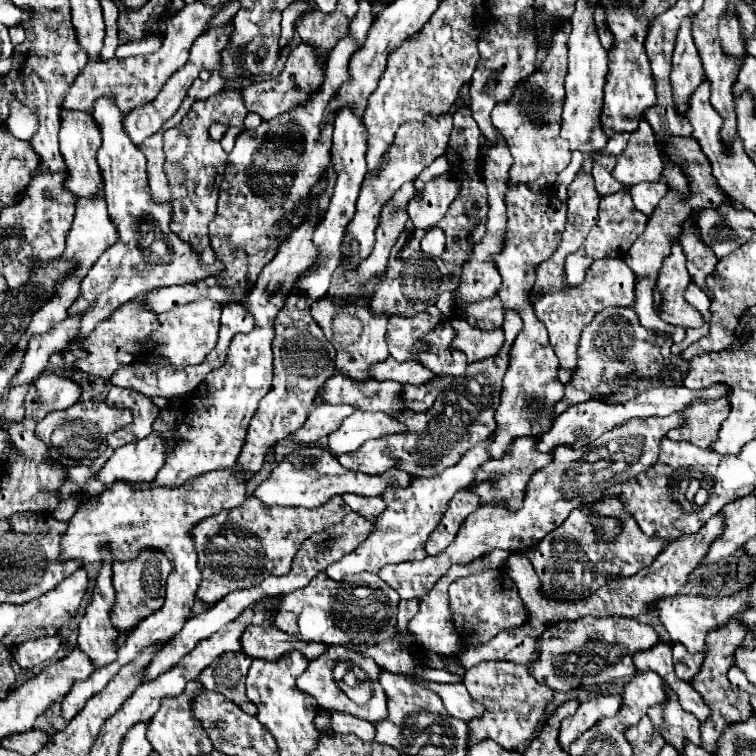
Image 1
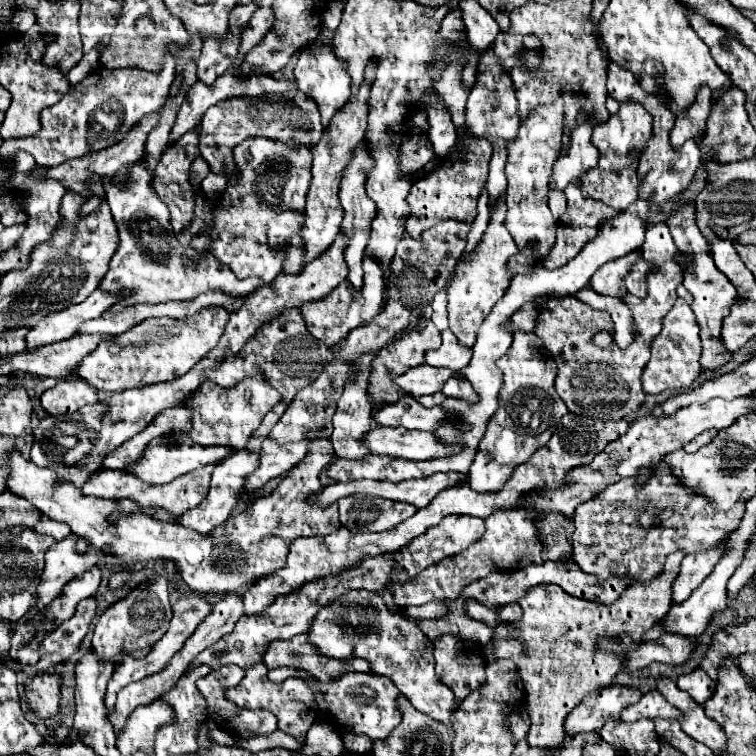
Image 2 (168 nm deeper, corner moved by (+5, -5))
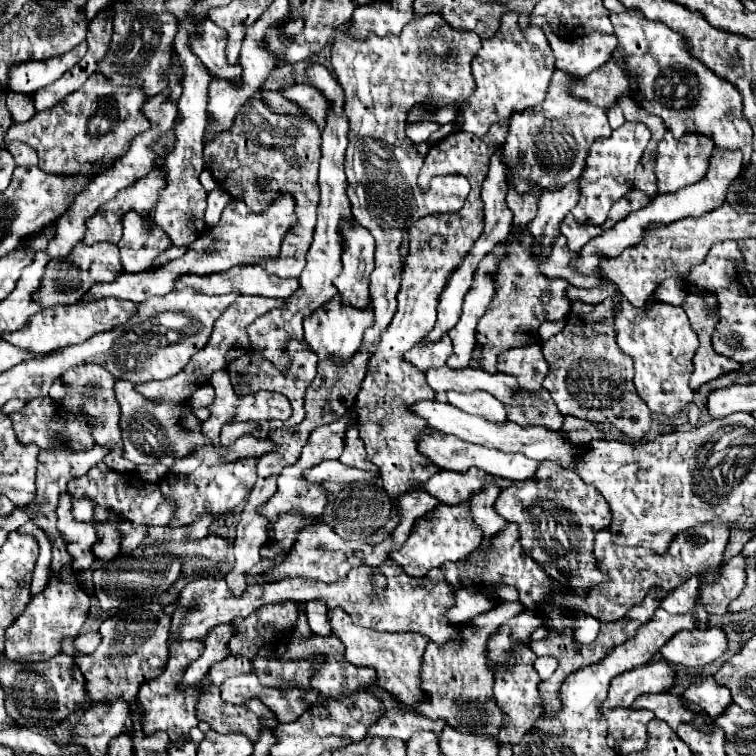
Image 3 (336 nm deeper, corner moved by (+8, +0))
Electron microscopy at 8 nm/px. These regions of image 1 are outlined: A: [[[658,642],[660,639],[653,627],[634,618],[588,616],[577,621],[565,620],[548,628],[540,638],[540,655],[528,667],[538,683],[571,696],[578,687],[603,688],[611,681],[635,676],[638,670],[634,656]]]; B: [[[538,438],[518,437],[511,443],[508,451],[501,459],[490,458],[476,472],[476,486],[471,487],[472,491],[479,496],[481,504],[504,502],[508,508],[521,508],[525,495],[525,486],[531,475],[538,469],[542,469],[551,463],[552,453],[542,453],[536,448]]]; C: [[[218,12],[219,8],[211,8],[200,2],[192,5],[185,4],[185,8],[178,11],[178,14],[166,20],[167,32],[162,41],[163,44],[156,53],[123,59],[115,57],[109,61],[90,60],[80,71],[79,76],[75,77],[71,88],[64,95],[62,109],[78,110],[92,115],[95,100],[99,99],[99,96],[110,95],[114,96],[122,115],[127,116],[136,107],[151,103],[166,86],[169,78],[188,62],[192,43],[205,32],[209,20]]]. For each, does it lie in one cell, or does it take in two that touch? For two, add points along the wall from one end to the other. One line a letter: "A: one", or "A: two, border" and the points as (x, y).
A: one
B: one
C: one

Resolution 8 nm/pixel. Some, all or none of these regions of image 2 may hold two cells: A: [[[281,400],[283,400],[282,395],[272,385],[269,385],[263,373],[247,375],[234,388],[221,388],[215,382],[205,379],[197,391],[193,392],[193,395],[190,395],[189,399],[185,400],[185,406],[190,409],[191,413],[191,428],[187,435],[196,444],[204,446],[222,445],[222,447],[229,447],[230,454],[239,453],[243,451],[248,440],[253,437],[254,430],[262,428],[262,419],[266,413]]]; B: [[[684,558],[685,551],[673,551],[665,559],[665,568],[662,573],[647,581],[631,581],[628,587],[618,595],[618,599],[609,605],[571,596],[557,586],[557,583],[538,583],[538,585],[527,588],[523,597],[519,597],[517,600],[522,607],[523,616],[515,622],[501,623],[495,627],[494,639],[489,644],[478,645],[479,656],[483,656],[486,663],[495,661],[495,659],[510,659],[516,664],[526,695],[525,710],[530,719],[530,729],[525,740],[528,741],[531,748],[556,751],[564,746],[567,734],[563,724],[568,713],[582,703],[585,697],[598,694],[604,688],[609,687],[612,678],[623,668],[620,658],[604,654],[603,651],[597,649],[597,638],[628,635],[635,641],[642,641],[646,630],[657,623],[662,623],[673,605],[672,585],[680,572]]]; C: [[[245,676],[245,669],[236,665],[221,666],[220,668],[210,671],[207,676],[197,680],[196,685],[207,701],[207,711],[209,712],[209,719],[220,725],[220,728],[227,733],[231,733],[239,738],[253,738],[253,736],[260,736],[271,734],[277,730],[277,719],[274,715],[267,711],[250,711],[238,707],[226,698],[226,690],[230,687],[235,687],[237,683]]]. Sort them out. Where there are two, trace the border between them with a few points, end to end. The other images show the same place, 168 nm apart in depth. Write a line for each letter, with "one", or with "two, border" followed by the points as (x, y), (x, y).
A: one
B: one
C: one

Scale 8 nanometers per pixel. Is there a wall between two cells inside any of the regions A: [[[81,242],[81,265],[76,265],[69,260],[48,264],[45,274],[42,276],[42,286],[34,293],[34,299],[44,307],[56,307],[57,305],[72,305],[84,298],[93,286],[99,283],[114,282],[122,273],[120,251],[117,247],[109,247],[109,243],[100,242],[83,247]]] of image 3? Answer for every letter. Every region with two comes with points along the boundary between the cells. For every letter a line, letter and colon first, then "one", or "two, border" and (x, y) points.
A: one

